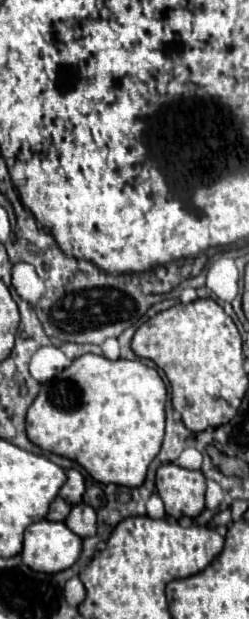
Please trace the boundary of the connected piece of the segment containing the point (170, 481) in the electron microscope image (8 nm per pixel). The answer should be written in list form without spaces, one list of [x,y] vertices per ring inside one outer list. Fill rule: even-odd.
[[[161,464],[155,480],[165,512],[173,518],[195,518],[205,508],[205,476],[177,464]]]

